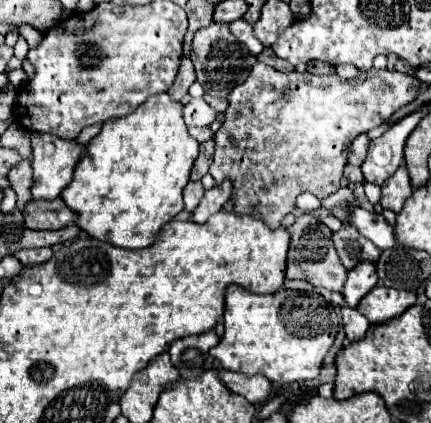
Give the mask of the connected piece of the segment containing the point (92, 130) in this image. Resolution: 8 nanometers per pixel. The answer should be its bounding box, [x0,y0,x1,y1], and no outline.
[75,122,103,144]

